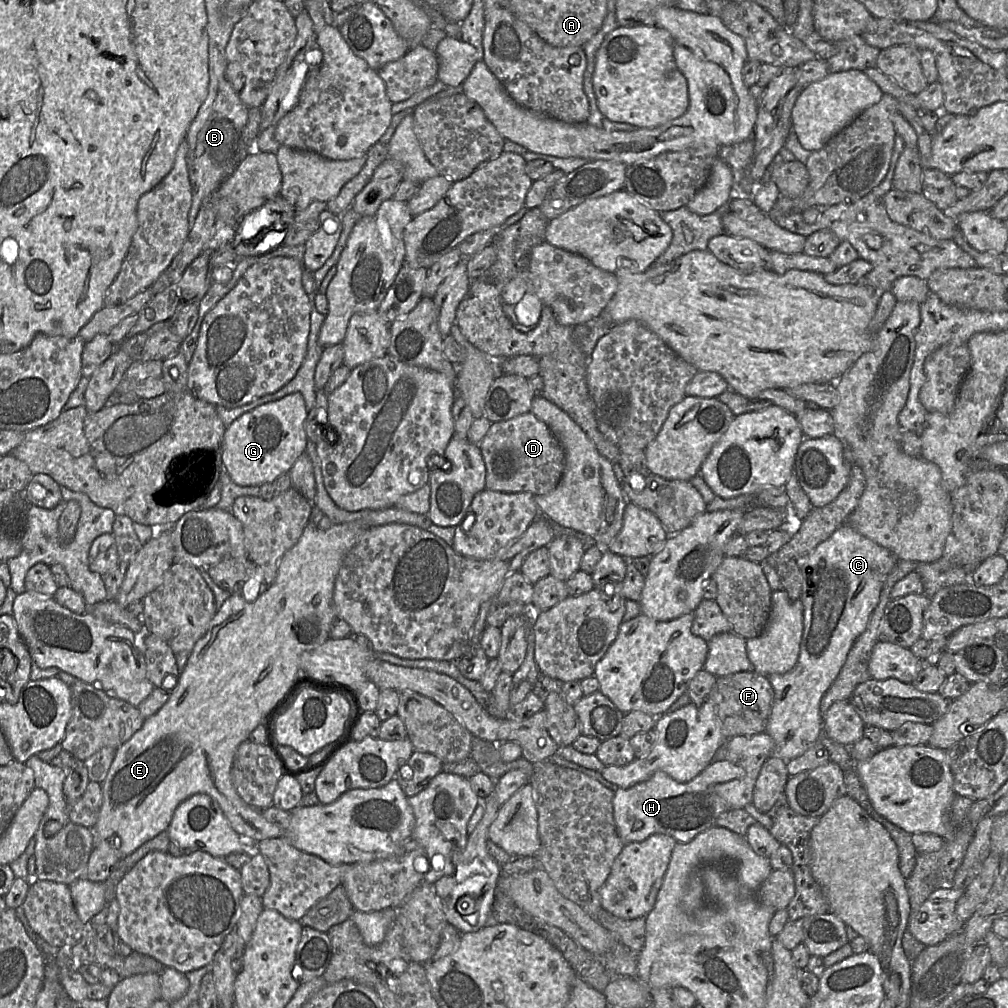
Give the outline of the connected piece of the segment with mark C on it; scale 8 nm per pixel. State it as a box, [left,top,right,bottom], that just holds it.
[764,524,898,761]

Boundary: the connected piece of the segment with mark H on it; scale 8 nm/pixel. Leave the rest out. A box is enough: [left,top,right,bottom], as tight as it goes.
[613,761,744,844]

